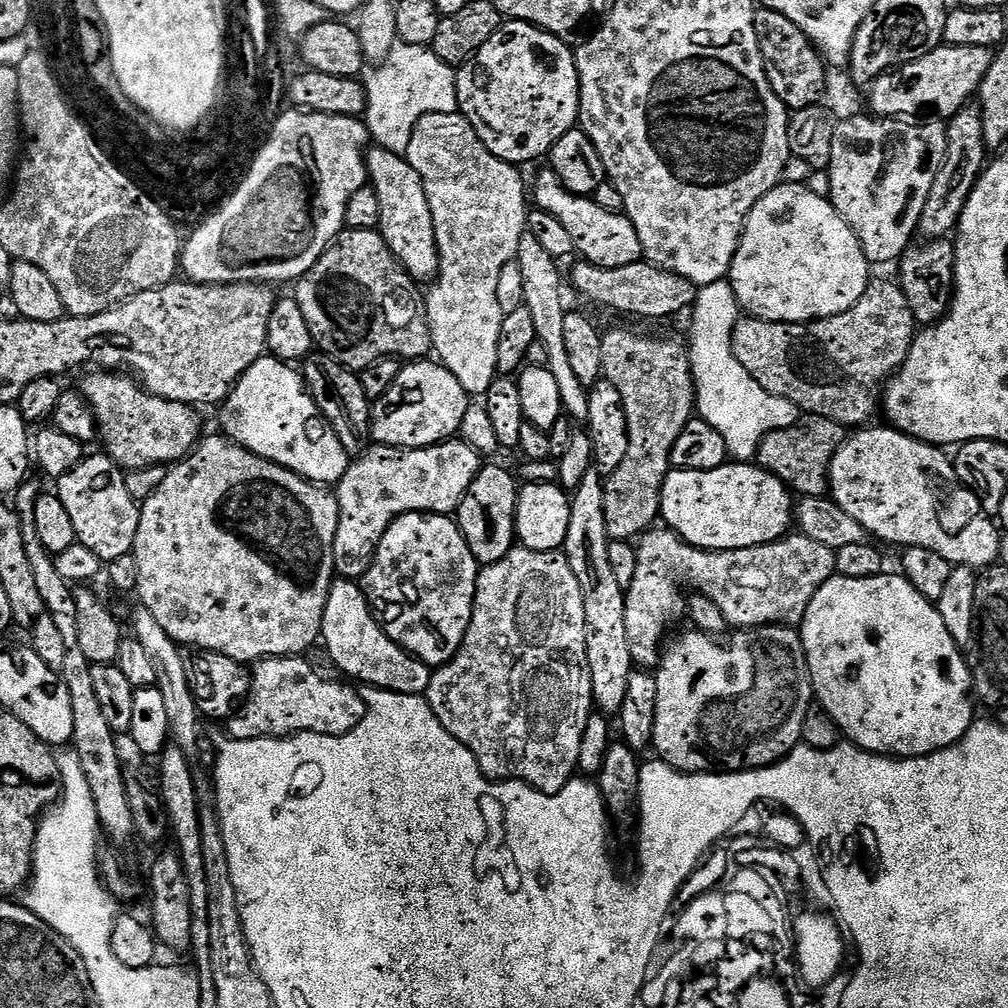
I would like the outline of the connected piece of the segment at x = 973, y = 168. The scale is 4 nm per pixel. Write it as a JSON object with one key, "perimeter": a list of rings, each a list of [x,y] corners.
{"perimeter":[[[975,103],[965,104],[947,121],[946,135],[948,141],[944,162],[930,190],[930,198],[926,198],[926,210],[920,219],[919,231],[925,232],[928,235],[925,237],[932,242],[951,237],[955,233],[966,202],[990,159],[990,149],[984,141],[984,116]]]}

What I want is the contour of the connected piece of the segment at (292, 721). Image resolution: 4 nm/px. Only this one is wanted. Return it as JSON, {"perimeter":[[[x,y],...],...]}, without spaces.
{"perimeter":[[[272,656],[269,660],[259,661],[250,675],[252,689],[248,698],[226,724],[227,735],[234,740],[270,740],[299,736],[302,732],[344,736],[358,727],[368,709],[363,695],[355,692],[351,683],[323,676],[308,658]]]}

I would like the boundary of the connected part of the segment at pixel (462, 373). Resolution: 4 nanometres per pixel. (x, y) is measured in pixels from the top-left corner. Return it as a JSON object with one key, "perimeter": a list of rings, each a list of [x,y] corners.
{"perimeter":[[[459,111],[432,113],[414,126],[410,138],[407,162],[422,178],[431,202],[436,230],[436,245],[440,251],[440,275],[427,289],[428,324],[432,330],[432,345],[439,363],[458,378],[469,397],[487,397],[490,386],[498,378],[496,367],[500,357],[500,335],[504,329],[505,310],[498,300],[498,282],[503,267],[515,261],[520,240],[526,235],[530,200],[524,197],[521,169],[499,160],[478,138],[474,126]]]}

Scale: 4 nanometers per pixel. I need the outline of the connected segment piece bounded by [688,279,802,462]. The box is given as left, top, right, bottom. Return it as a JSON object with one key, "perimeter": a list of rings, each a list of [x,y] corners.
{"perimeter":[[[727,279],[705,284],[699,289],[692,316],[692,344],[688,357],[692,363],[692,379],[696,394],[695,411],[722,438],[731,459],[736,462],[752,462],[760,443],[771,432],[786,430],[802,419],[802,412],[794,402],[775,396],[758,383],[738,362],[732,349],[732,331],[742,316],[736,292]]]}

